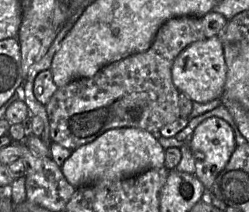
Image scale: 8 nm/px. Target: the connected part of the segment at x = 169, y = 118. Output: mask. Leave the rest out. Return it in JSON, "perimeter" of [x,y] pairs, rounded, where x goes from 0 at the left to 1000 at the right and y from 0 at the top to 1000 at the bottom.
{"perimeter":[[[779,75],[687,85],[635,137],[594,236],[446,297],[398,330],[373,363],[301,373],[233,415],[181,495],[205,665],[301,708],[458,604],[542,599],[618,637],[639,632],[655,594],[727,552],[715,495],[719,429],[691,387],[691,302],[751,217],[815,184],[823,165],[811,85]]]}

